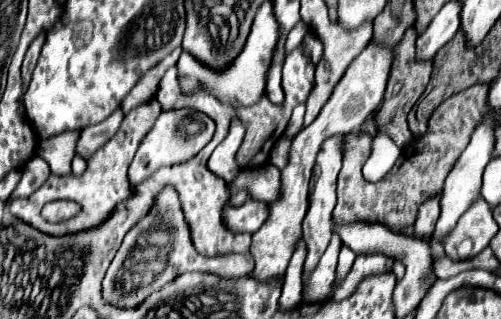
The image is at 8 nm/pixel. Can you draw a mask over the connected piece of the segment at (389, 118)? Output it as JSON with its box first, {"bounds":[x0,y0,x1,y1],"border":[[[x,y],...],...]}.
{"bounds":[375,27,431,149],"border":[[[409,27],[403,35],[403,39],[397,43],[395,47],[395,61],[391,65],[391,75],[387,81],[387,89],[385,89],[385,99],[375,115],[375,123],[379,127],[381,133],[387,133],[395,145],[399,149],[407,147],[413,139],[409,127],[407,127],[407,115],[411,111],[411,107],[419,101],[421,93],[425,91],[427,83],[429,83],[429,75],[431,75],[431,63],[419,63],[419,59],[415,59],[415,27]]]}

